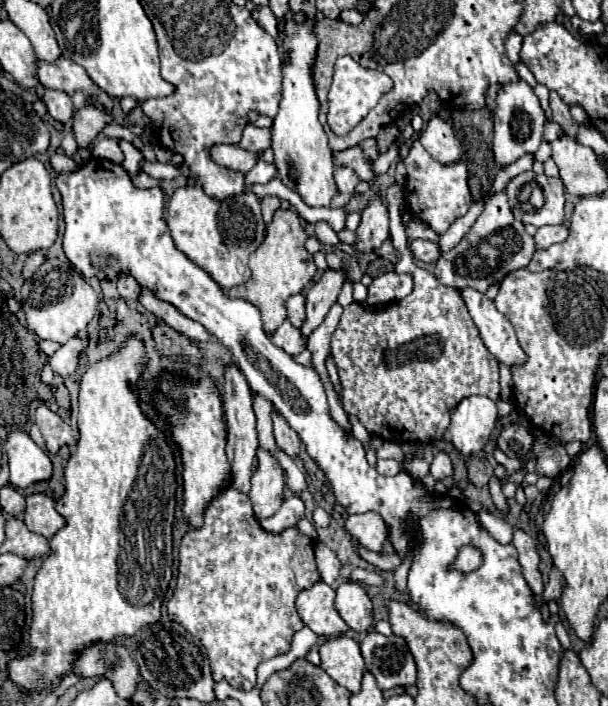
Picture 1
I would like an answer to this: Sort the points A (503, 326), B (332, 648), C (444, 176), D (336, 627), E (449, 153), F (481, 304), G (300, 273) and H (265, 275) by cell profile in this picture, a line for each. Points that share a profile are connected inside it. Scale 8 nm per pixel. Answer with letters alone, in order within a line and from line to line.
A F
B
C
D
E
G H

